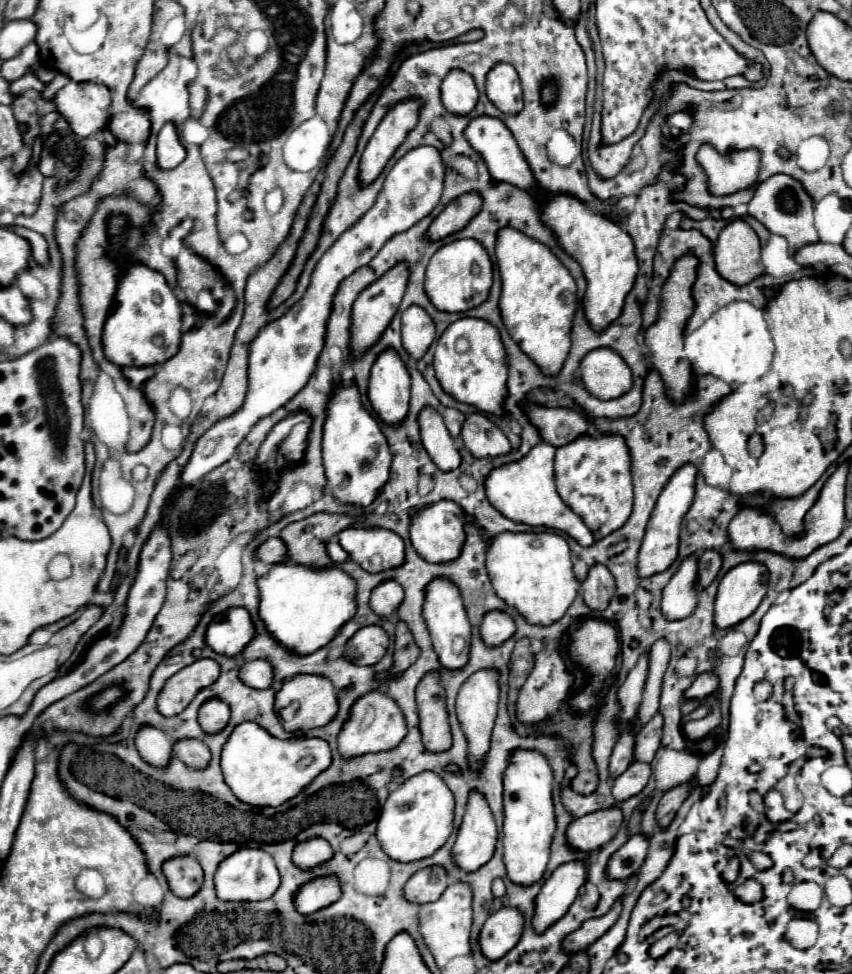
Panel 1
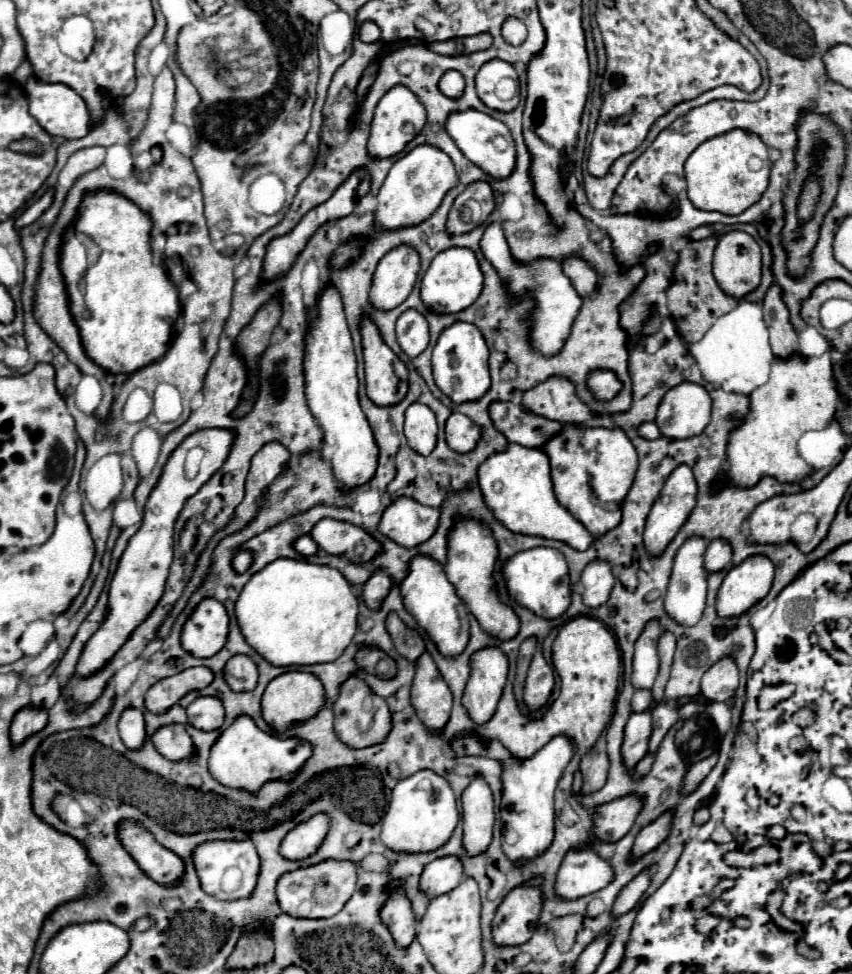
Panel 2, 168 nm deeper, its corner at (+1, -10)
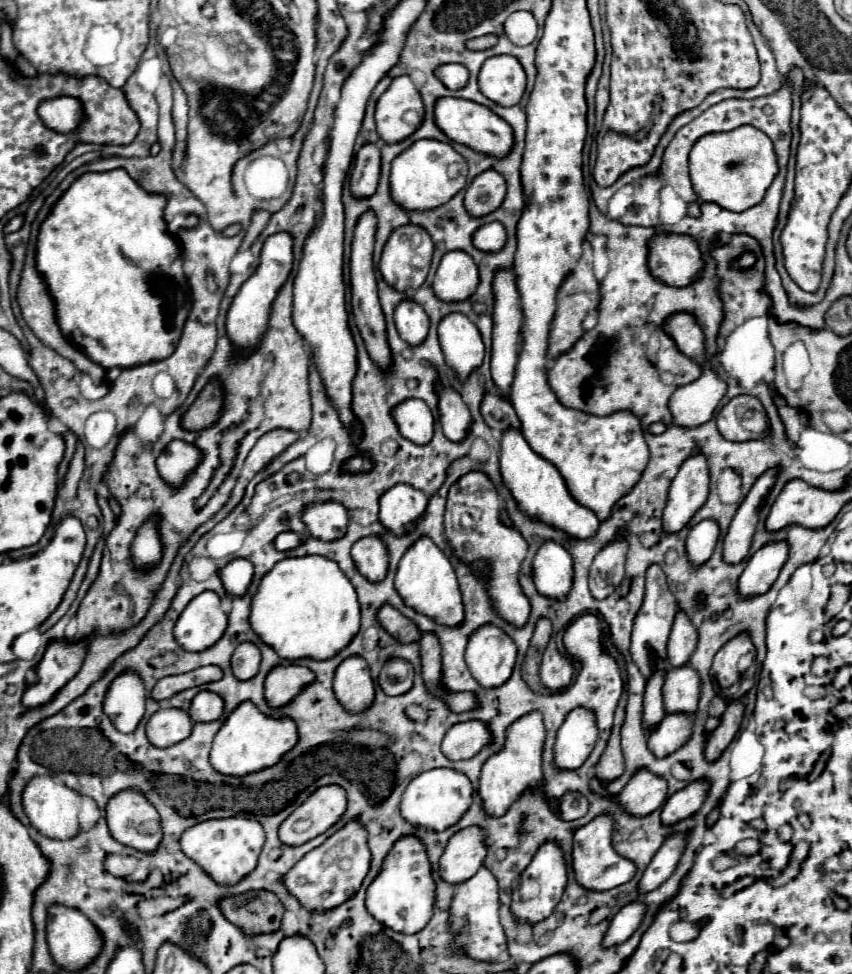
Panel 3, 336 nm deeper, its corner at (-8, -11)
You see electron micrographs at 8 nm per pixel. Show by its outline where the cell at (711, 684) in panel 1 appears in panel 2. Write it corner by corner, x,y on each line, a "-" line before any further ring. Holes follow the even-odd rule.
732,656
720,658
702,676
702,694
712,702
726,702
738,688
738,668

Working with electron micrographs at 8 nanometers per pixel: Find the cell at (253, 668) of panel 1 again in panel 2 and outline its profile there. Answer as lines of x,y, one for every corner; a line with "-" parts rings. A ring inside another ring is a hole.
234,654
224,666
224,680
234,692
254,690
258,682
258,670
250,656

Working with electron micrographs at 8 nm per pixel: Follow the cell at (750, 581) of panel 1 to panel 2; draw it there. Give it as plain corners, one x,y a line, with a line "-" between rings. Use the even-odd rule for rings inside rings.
756,554
752,558
746,558
726,574
716,596
718,614
722,618
730,618
746,612
768,594
772,578
774,564
768,556

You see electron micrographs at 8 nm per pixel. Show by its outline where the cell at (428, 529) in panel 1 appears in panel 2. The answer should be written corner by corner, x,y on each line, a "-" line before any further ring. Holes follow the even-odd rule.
398,496
382,512
378,530
396,544
414,548
436,532
438,518
440,518
438,508
424,506
408,496

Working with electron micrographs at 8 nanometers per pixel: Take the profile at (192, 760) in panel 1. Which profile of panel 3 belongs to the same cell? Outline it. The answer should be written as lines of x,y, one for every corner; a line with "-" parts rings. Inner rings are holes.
161,709
147,721
147,737
155,747
171,747
191,735
193,721
183,709

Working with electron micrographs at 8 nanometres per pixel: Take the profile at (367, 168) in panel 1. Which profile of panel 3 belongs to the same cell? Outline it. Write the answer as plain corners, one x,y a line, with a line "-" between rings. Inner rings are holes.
407,75
395,77
377,101
375,123
379,137
385,143
401,143
421,127
421,119
425,119
425,105
415,83

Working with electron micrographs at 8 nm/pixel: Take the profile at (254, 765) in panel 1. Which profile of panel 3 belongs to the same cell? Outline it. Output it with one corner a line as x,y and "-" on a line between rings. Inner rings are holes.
251,701
241,703
215,735
211,749
211,765
223,775
249,775
277,765
285,753
297,745
297,727
291,719
271,719
263,715

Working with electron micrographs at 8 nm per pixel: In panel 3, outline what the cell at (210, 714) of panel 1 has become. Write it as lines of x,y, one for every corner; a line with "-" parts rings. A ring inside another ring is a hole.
201,691
195,695
195,699
191,703
189,717
195,723
209,723
209,721
215,721
223,715
223,707
225,707
225,703
217,693

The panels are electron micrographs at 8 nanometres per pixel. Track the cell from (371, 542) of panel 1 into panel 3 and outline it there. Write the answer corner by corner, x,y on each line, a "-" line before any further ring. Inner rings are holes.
313,503
303,511
303,521
311,537
321,541
333,541
345,535
349,513
339,503

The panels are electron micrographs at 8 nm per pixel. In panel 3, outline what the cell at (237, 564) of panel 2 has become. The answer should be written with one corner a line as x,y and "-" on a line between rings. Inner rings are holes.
233,559
221,569
221,581
229,595
243,595
253,579
253,565
249,559

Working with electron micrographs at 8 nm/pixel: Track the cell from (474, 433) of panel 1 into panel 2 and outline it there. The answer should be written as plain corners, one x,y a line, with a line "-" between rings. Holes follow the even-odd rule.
452,412
448,416
444,432
446,432
446,444
460,454
472,450
472,446
476,446
476,438
480,438
480,428
460,412

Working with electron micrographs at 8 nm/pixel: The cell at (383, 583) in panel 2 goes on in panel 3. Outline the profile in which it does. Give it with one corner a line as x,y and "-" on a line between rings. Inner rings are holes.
365,537
357,541
351,549
353,561
363,577
367,577
371,583
379,583
387,575
389,557
387,547
379,537

